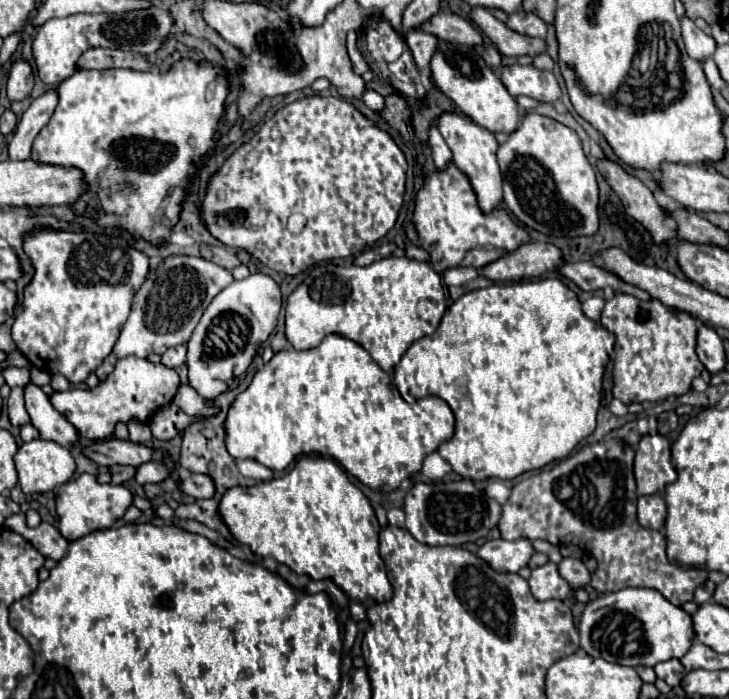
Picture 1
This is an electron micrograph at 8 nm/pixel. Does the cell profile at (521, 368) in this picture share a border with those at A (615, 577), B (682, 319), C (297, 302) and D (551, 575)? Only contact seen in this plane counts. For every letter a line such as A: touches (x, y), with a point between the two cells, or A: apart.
A: touches (553, 464)
B: touches (612, 334)
C: touches (421, 339)
D: apart

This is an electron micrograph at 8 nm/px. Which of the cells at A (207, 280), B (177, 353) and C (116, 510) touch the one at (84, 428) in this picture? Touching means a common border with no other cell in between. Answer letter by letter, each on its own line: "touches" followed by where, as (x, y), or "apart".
A: touches (118, 361)
B: touches (168, 366)
C: apart

